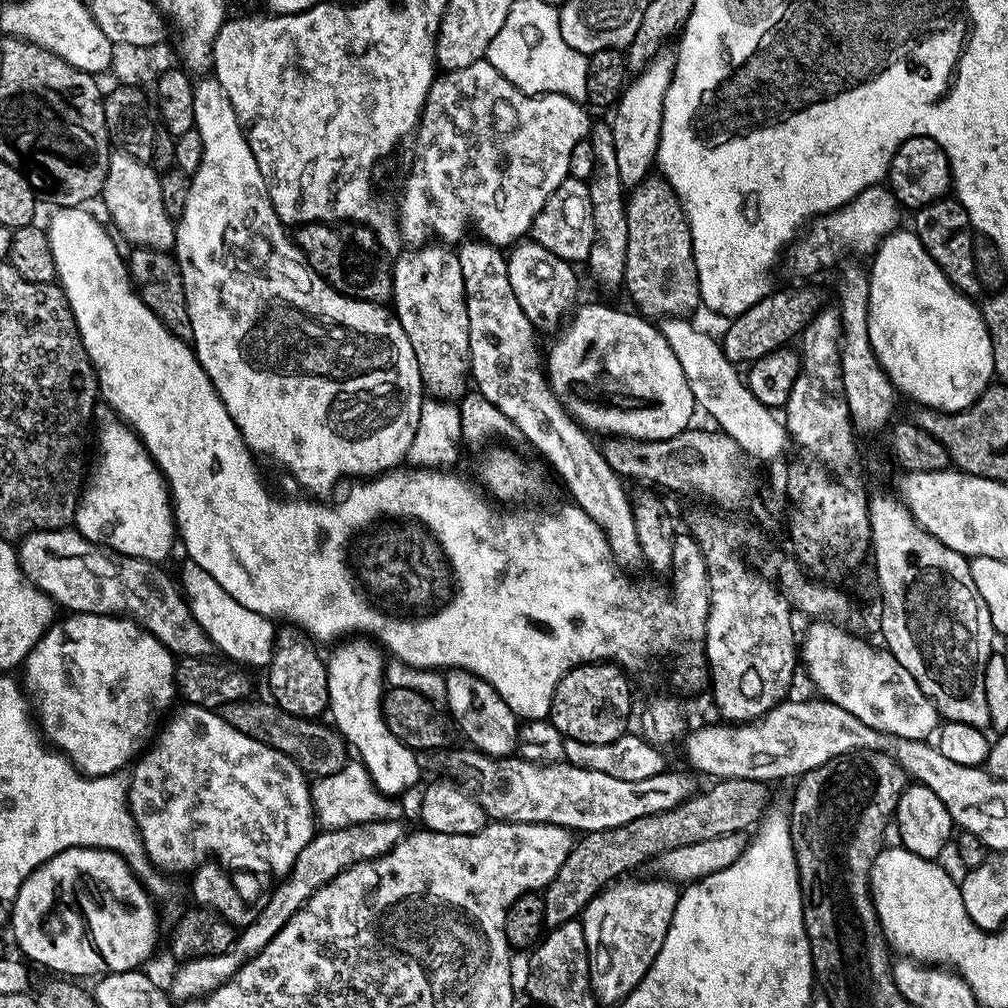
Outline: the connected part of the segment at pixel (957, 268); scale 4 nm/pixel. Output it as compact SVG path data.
M955 198L935 200L929 204L923 204L915 209L916 225L914 231L916 237L922 242L926 254L934 258L934 262L946 274L946 278L964 296L973 298L981 295L982 289L978 282L978 274L974 270L974 229L966 210L960 201Z

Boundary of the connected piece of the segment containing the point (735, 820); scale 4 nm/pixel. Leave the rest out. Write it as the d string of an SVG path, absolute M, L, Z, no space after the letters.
M717 779L713 784L716 784L713 788L706 789L701 796L693 795L677 808L646 818L634 818L634 822L626 822L626 826L583 833L573 843L566 862L562 862L562 870L558 870L548 887L543 889L545 925L553 929L577 919L598 893L631 873L628 872L631 868L647 860L648 863L655 861L669 848L694 846L694 842L710 842L735 832L747 833L747 828L755 829L769 811L769 785L763 780Z

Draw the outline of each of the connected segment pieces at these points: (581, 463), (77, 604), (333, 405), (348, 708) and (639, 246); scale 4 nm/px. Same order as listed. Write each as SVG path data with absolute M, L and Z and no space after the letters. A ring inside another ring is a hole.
M465 239L458 248L470 330L468 366L475 391L492 402L521 431L523 439L527 442L529 440L548 459L549 466L564 479L564 484L572 495L571 503L582 509L604 531L604 537L608 539L612 551L612 559L617 565L624 570L641 567L638 530L634 530L632 500L624 493L625 483L608 465L603 451L592 441L595 439L564 411L560 400L553 394L552 386L548 383L548 377L542 367L542 352L536 349L537 329L530 322L530 318L526 318L522 306L518 306L518 297L510 287L507 255L487 240L475 239Z
M75 527L55 528L49 532L31 532L18 544L20 571L35 588L40 588L61 609L73 612L119 614L136 621L162 642L177 657L211 657L214 645L188 608L188 601L159 563L122 556L98 544L92 544Z
M219 79L195 81L194 90L194 122L195 132L202 138L202 162L192 176L190 198L186 198L186 210L175 221L176 247L174 257L180 268L182 286L185 287L186 310L189 311L190 325L193 336L190 341L206 374L212 379L214 390L222 398L230 418L234 418L234 426L242 434L253 453L261 457L273 456L302 487L305 493L316 498L324 498L328 491L343 476L352 478L371 478L395 469L396 464L407 457L415 431L418 430L419 411L426 399L424 379L420 376L418 358L414 358L414 346L410 346L410 338L406 338L406 330L396 321L395 315L383 304L371 304L365 300L355 300L352 296L343 296L333 290L304 259L303 252L296 246L295 239L289 229L278 219L272 205L272 199L266 186L266 178L262 178L262 170L258 170L258 162L244 136L244 128L240 125L238 114L234 114L234 106L230 106L230 98L226 98L226 87Z
M348 638L333 648L336 649L332 657L329 655L326 660L331 723L349 749L360 755L357 756L359 763L364 765L377 790L383 796L400 798L407 788L419 782L420 764L416 761L417 753L390 734L380 709L386 691L385 653L368 638Z
M649 175L643 184L639 184L637 188L631 189L630 195L626 200L628 209L626 210L626 218L628 219L628 237L626 238L626 270L624 271L623 287L628 288L628 296L633 300L635 311L645 318L688 318L693 314L695 308L701 307L700 303L700 283L698 282L698 270L694 262L694 246L690 238L690 226L686 214L680 205L680 199L674 194L674 190L659 175Z

